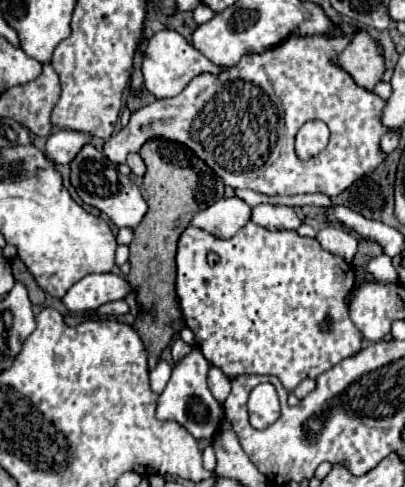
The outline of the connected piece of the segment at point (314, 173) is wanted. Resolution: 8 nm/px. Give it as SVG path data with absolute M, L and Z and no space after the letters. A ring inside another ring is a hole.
M339 22L333 36L291 34L279 46L261 54L245 54L233 68L225 68L219 74L199 74L177 96L155 100L133 112L129 124L105 142L103 154L123 164L127 154L139 152L151 138L163 138L183 142L231 188L251 188L267 196L323 192L333 198L363 178L363 174L371 174L387 158L379 146L381 136L387 132L381 122L387 102L357 86L333 62L355 32L353 24ZM315 118L323 120L331 130L327 148L315 158L301 162L299 168L279 168L279 164L291 166L297 162L293 150L295 134L301 124Z

